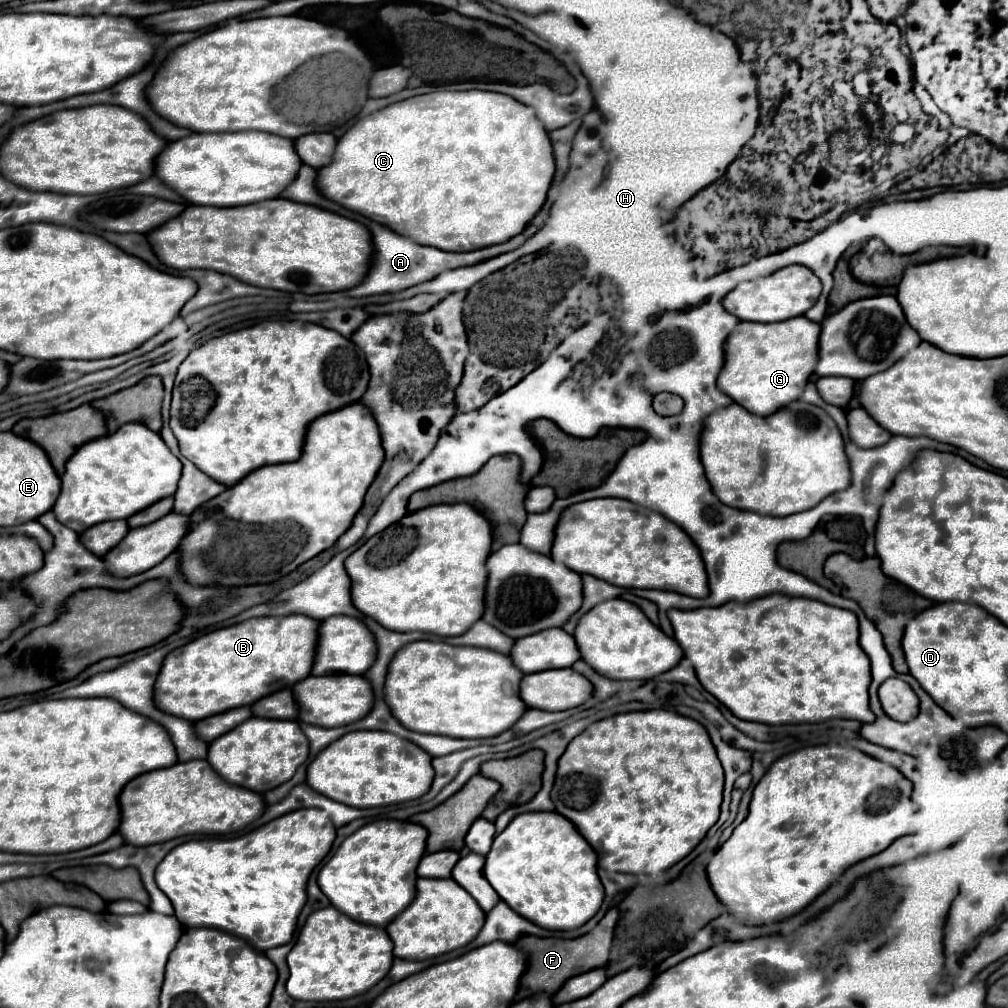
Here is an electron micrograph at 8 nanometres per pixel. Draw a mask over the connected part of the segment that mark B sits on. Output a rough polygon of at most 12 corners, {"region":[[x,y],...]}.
{"region":[[251,618],[165,656],[155,706],[189,722],[291,688],[317,622]]}

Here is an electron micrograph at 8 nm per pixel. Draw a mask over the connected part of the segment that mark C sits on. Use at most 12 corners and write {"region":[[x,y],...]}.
{"region":[[431,92],[315,186],[445,252],[519,234],[555,174],[533,110]]}

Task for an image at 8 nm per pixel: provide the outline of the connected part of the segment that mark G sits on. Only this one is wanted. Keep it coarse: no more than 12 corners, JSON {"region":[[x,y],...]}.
{"region":[[739,322],[719,390],[757,416],[797,400],[821,326]]}

